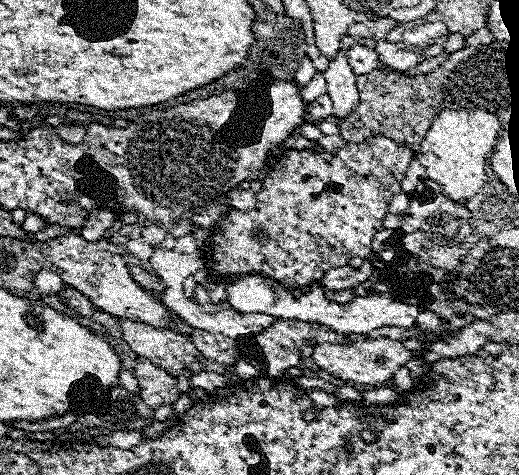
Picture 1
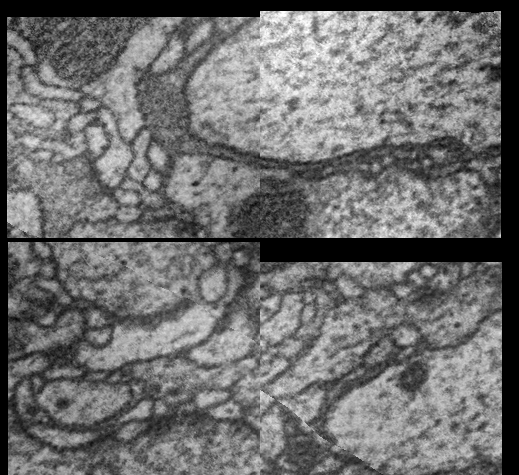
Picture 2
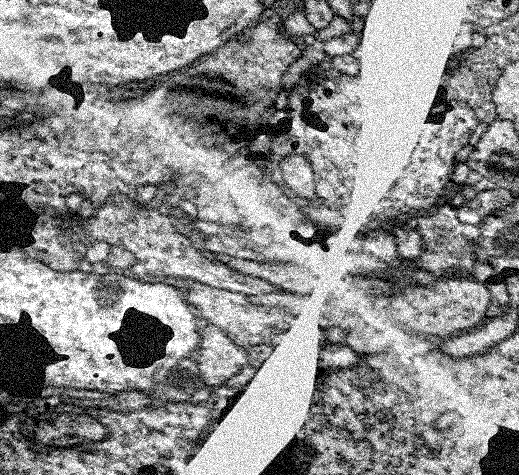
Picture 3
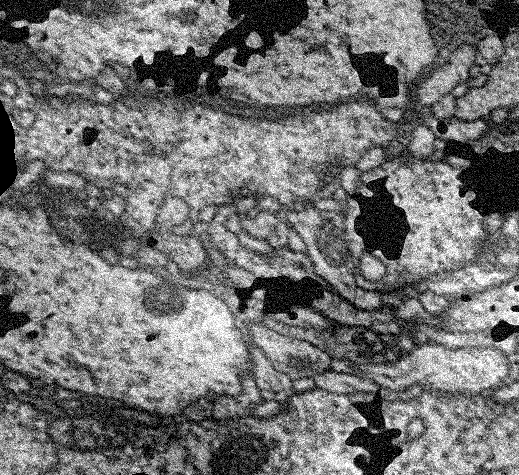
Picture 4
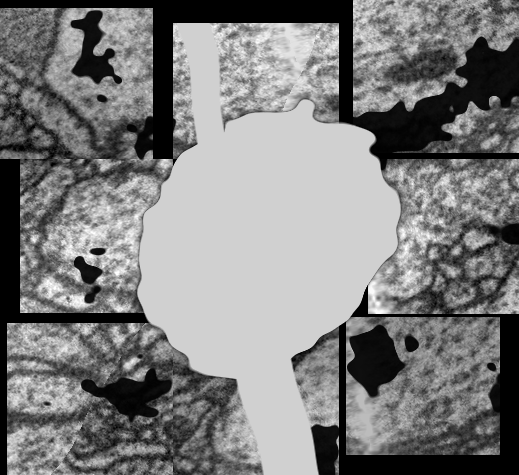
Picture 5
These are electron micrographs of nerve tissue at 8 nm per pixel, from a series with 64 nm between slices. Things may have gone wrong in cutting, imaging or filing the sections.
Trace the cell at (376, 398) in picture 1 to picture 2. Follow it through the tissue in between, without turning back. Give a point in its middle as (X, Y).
(55, 437)

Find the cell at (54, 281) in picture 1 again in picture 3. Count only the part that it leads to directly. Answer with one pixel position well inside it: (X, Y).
(100, 252)

